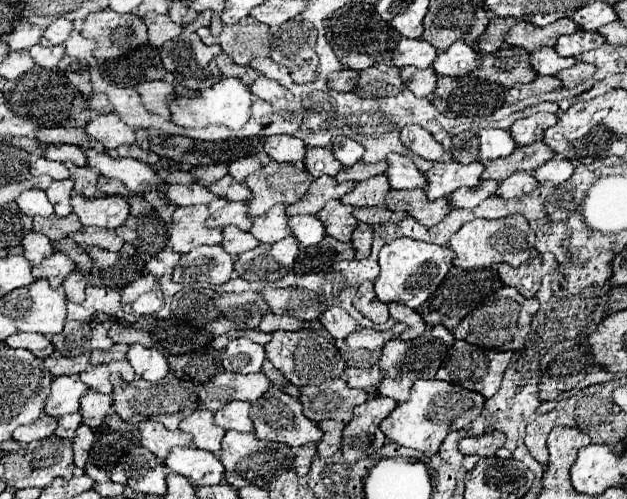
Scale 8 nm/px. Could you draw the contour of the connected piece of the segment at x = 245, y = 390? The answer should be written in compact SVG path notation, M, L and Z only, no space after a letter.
M221 373L215 375L211 381L207 381L205 385L201 385L197 389L199 401L201 405L205 405L211 411L221 409L227 401L257 401L261 395L265 395L265 391L271 389L271 381L267 379L267 375L259 373L251 373L251 375L243 375L243 373Z

